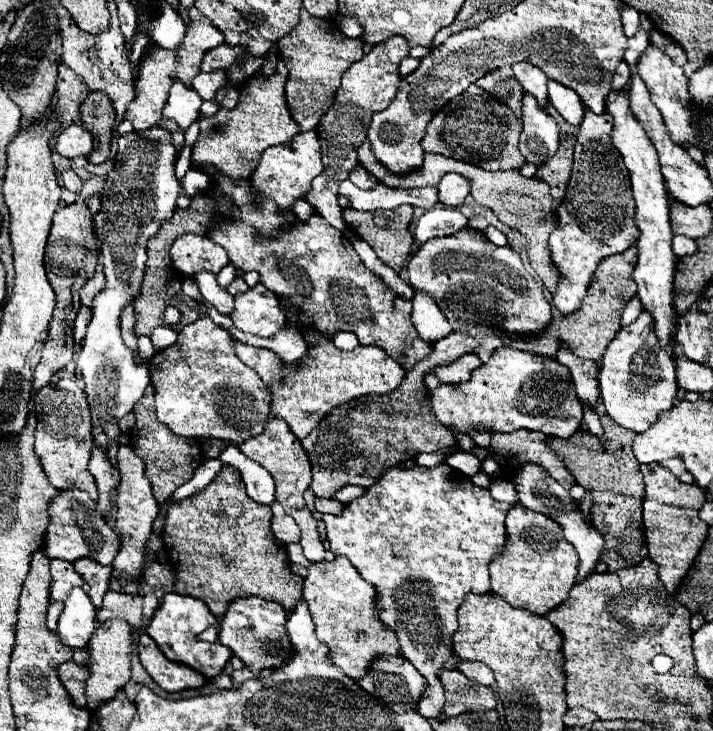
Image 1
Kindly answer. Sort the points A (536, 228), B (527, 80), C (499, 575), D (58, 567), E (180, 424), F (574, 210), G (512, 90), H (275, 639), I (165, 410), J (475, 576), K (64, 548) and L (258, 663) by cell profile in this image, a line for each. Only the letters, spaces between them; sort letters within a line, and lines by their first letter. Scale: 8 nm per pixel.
A
B
C
D
E I
F
G
H L
J
K

